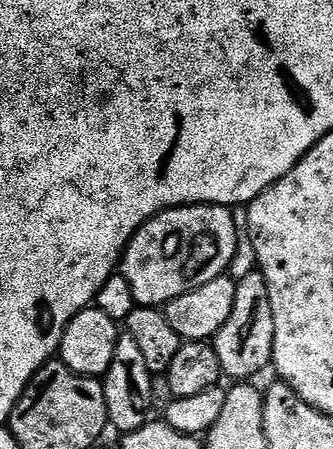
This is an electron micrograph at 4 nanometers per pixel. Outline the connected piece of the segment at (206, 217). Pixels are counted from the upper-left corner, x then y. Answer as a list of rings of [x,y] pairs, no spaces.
[[[212,205],[170,207],[168,211],[162,211],[154,219],[148,219],[134,233],[133,239],[125,248],[119,271],[127,277],[137,304],[160,308],[175,297],[183,297],[183,293],[191,293],[191,289],[199,289],[199,285],[207,285],[207,281],[215,281],[215,277],[226,274],[235,257],[236,248],[235,221],[230,208]]]

